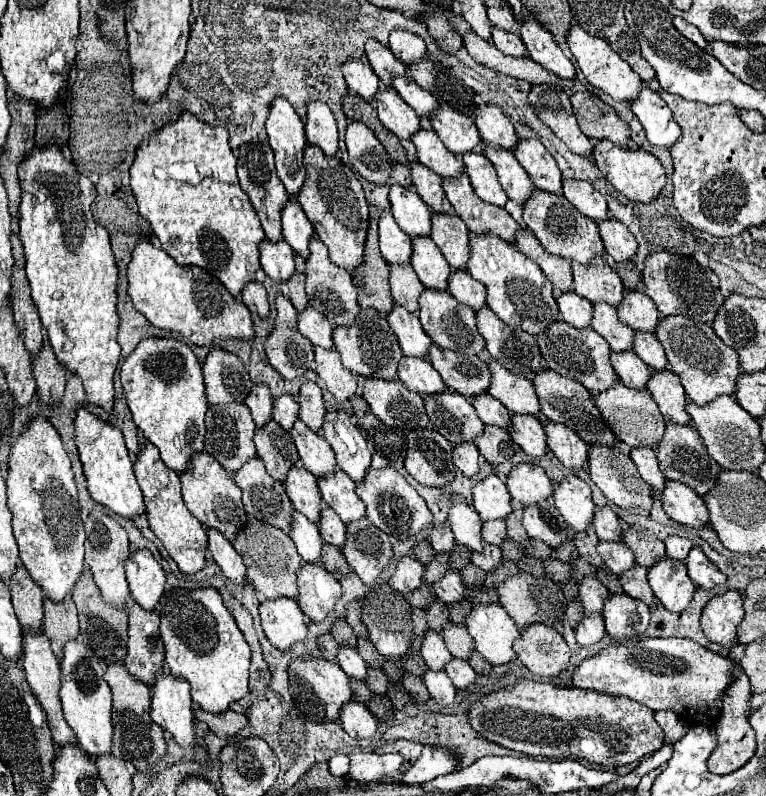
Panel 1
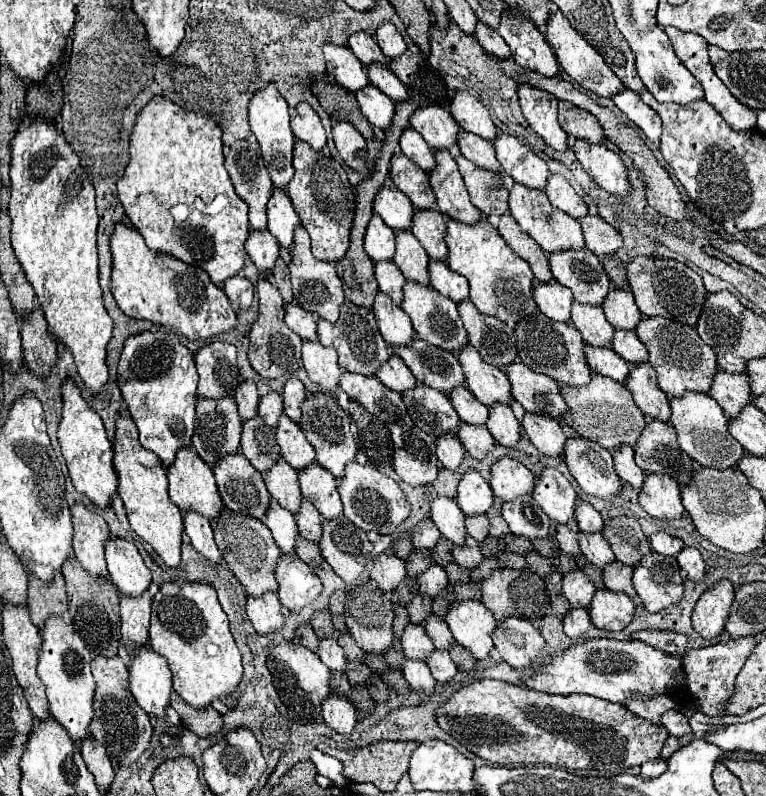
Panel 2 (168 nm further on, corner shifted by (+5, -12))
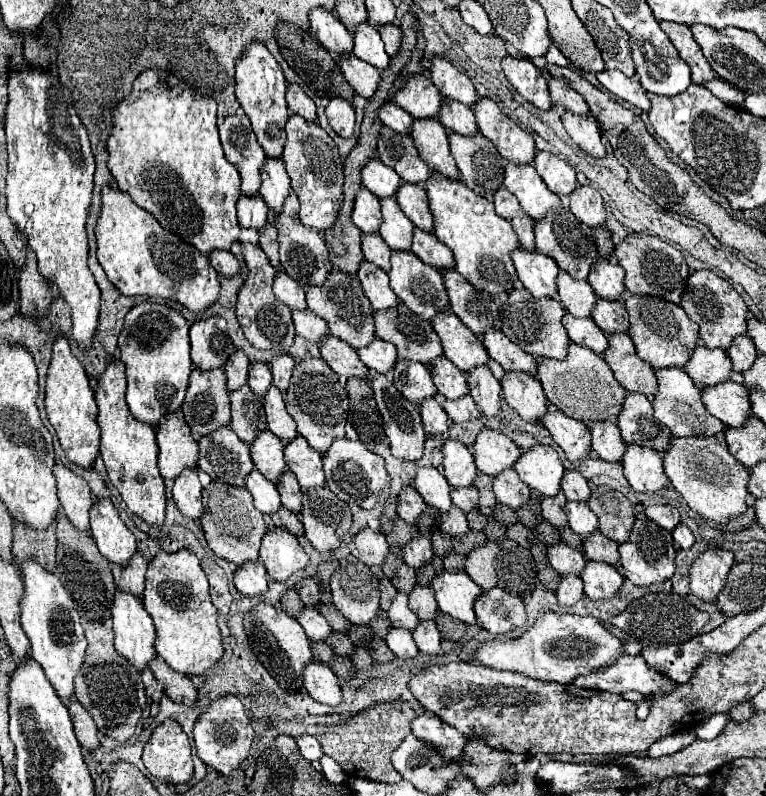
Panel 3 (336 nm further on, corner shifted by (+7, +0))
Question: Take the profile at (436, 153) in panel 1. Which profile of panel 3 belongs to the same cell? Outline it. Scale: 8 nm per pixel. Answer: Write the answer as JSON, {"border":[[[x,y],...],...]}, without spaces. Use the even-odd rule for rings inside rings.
{"border":[[[393,102],[385,104],[379,110],[379,116],[385,126],[393,128],[399,134],[409,134],[413,128],[413,116],[409,116],[403,108],[397,108],[397,104],[393,104]]]}

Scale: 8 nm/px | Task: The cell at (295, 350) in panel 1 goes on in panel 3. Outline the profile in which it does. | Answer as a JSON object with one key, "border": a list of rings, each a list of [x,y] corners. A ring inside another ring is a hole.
{"border":[[[241,242],[241,250],[249,270],[237,300],[237,320],[243,328],[243,334],[257,350],[273,350],[275,354],[287,354],[295,340],[295,326],[293,326],[291,310],[283,302],[279,302],[273,294],[273,280],[277,270],[269,264],[265,252],[257,244]]]}

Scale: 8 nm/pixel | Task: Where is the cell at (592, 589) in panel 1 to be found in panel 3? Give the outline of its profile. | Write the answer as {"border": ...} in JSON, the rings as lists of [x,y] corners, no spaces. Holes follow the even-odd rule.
{"border":[[[559,542],[555,546],[549,548],[549,564],[561,574],[561,576],[581,576],[581,568],[585,568],[587,560],[583,558],[583,554],[579,550],[569,548],[567,544]]]}

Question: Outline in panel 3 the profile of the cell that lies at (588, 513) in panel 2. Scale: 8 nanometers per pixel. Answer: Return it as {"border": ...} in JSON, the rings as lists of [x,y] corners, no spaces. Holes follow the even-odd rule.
{"border":[[[569,470],[561,482],[561,490],[567,496],[569,502],[587,502],[591,496],[591,490],[587,486],[587,480],[577,470]]]}

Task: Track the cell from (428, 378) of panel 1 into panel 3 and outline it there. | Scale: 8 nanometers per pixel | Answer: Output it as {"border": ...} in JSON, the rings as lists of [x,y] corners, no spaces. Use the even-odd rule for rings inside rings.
{"border":[[[375,338],[371,344],[363,346],[357,350],[361,362],[365,366],[369,366],[369,370],[379,372],[379,374],[387,374],[389,370],[393,370],[393,364],[397,362],[397,350],[393,348],[393,344],[383,342],[379,338]]]}

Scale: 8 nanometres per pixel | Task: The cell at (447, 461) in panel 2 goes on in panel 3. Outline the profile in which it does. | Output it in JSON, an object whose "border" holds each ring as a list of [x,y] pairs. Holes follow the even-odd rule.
{"border":[[[437,400],[421,402],[421,418],[427,434],[431,436],[445,436],[445,432],[449,430],[449,416],[445,416],[445,410]]]}

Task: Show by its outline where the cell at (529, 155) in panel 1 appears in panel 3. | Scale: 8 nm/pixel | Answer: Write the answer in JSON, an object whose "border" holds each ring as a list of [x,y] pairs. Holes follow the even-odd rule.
{"border":[[[481,98],[475,104],[475,118],[481,134],[491,140],[497,152],[515,164],[533,164],[533,154],[537,154],[535,140],[529,132],[509,120],[489,98]]]}

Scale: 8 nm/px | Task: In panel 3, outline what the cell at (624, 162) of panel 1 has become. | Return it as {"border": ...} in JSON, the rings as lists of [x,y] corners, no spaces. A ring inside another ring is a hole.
{"border":[[[565,112],[561,116],[565,130],[569,132],[571,140],[589,156],[593,158],[605,158],[605,146],[601,142],[601,130],[593,116],[573,116],[571,112]]]}

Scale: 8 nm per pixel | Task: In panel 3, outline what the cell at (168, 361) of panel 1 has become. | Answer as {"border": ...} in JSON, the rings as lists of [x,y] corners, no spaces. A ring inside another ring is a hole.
{"border":[[[143,302],[135,308],[129,310],[125,316],[123,330],[119,334],[119,352],[121,352],[121,362],[125,364],[125,376],[127,376],[127,404],[135,420],[149,424],[151,428],[159,428],[161,420],[167,414],[175,414],[181,410],[185,392],[187,392],[187,382],[191,376],[191,356],[189,356],[189,324],[181,316],[179,310],[169,308],[167,304],[159,302]]]}

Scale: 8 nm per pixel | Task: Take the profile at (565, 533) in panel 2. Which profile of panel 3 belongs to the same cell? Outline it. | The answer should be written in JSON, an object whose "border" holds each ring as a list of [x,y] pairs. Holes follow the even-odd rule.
{"border":[[[559,492],[555,498],[543,498],[541,502],[541,514],[545,520],[549,520],[555,528],[561,528],[567,524],[567,516],[565,516],[565,496],[563,492]]]}

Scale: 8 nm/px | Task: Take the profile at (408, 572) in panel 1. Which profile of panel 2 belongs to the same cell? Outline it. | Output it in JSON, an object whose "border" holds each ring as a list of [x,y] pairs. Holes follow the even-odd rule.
{"border":[[[379,554],[373,560],[373,568],[371,568],[371,580],[377,582],[377,586],[381,590],[395,590],[397,584],[407,576],[405,572],[405,562],[397,556],[389,556],[389,554]]]}

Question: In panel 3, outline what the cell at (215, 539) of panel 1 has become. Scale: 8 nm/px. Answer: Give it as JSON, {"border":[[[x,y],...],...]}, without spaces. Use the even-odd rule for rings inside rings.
{"border":[[[185,470],[175,480],[173,500],[185,518],[201,520],[205,510],[201,504],[201,484],[197,478],[197,470]]]}

